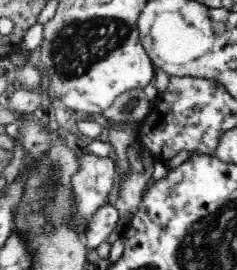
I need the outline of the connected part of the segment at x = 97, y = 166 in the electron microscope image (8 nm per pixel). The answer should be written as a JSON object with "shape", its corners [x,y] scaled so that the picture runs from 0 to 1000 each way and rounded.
{"shape":[[[338,574],[338,630],[308,652],[316,711],[316,837],[350,874],[363,815],[405,770],[456,756],[456,719],[481,704],[494,619],[473,578]]]}

